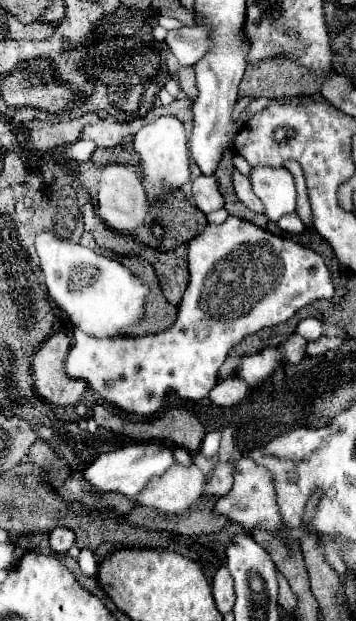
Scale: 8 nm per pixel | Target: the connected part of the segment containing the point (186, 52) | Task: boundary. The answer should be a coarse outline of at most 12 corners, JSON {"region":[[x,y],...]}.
{"region":[[192,26],[170,30],[166,44],[182,66],[210,52],[208,32]]}

